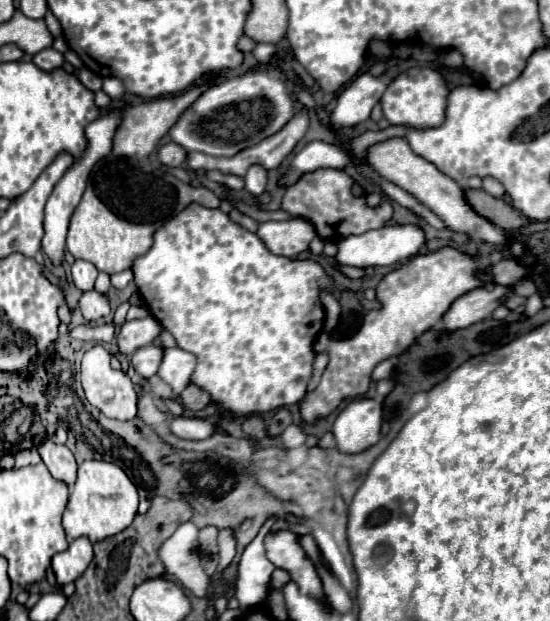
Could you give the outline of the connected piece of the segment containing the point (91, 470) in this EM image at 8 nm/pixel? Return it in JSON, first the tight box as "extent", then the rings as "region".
{"extent":[63,460,139,544],"region":[[[85,460],[79,466],[77,482],[69,494],[69,502],[63,512],[65,534],[71,540],[85,536],[93,544],[101,542],[109,536],[119,534],[123,528],[127,528],[137,514],[137,506],[139,506],[137,488],[117,464]]]}

